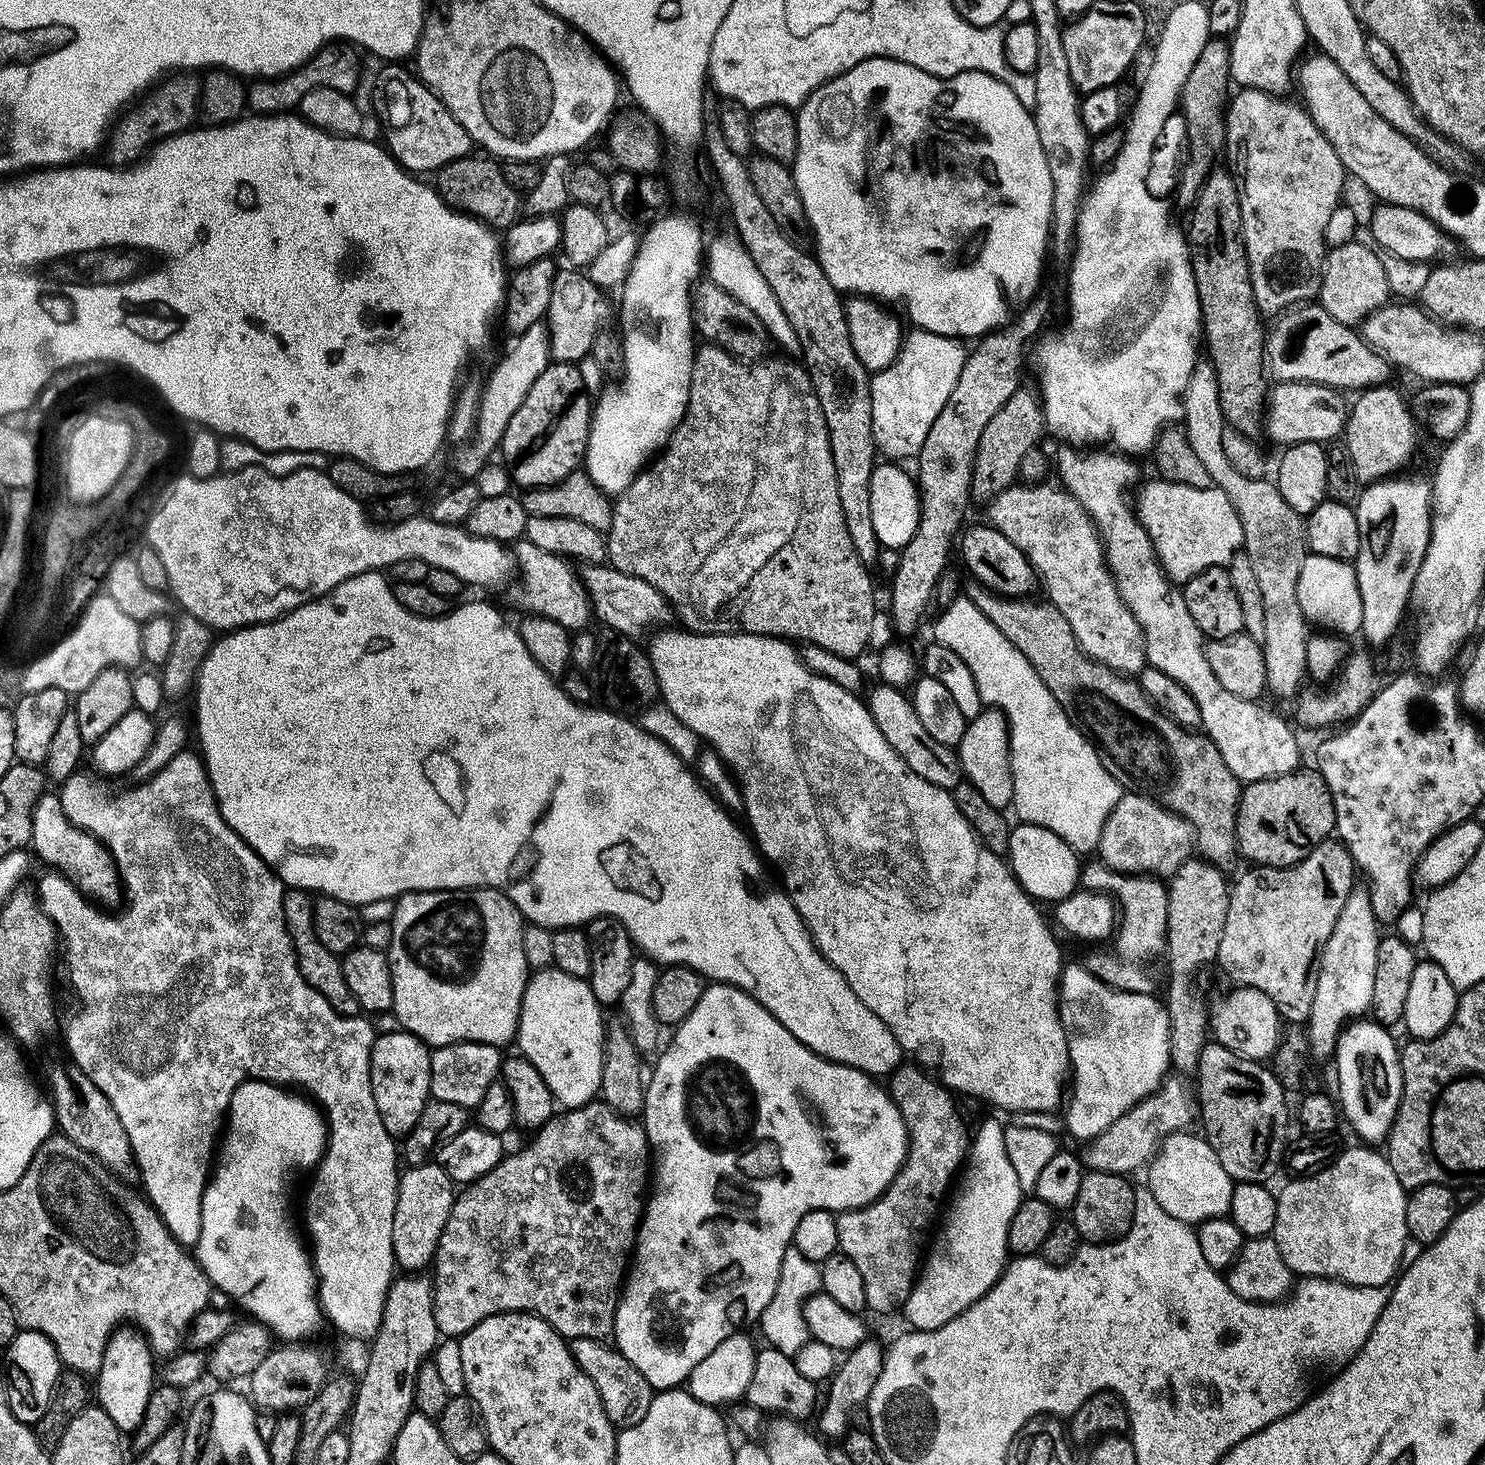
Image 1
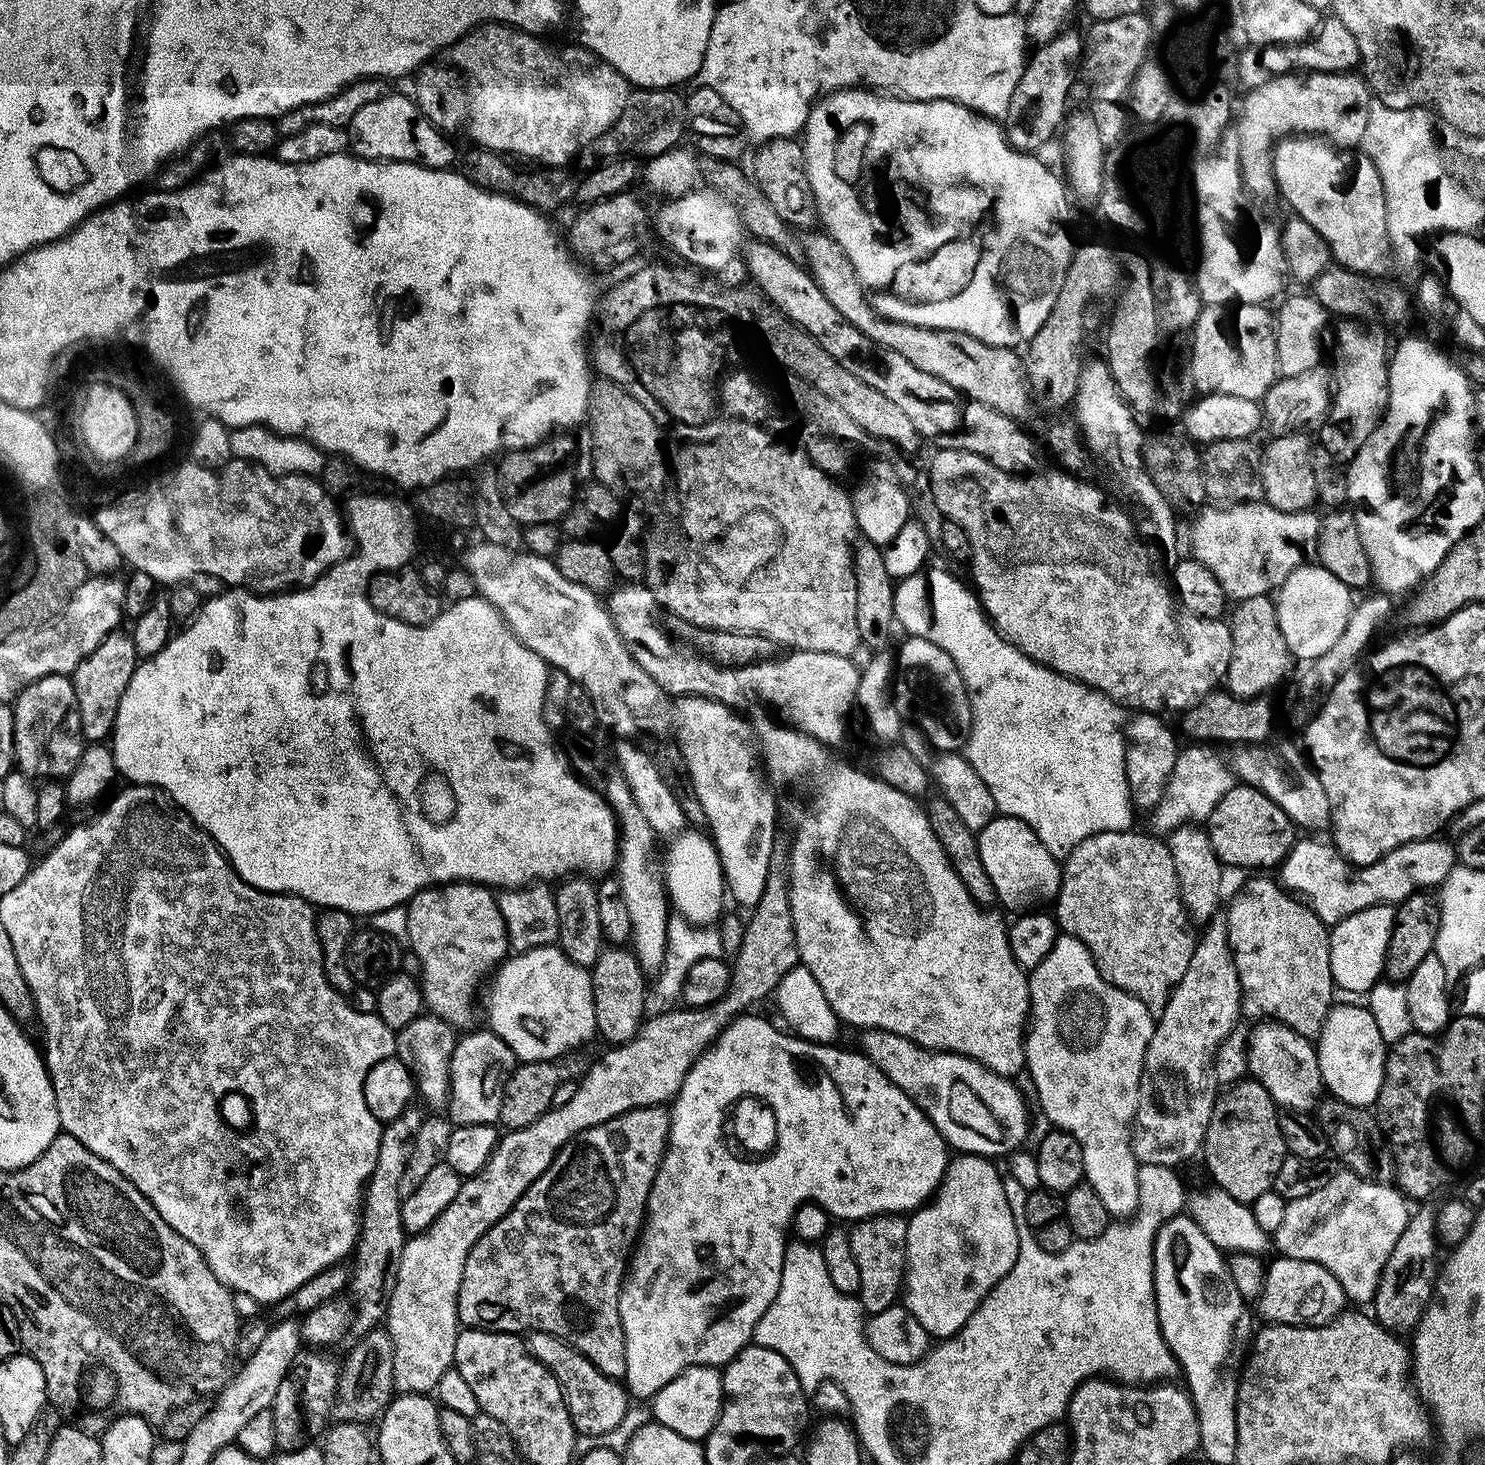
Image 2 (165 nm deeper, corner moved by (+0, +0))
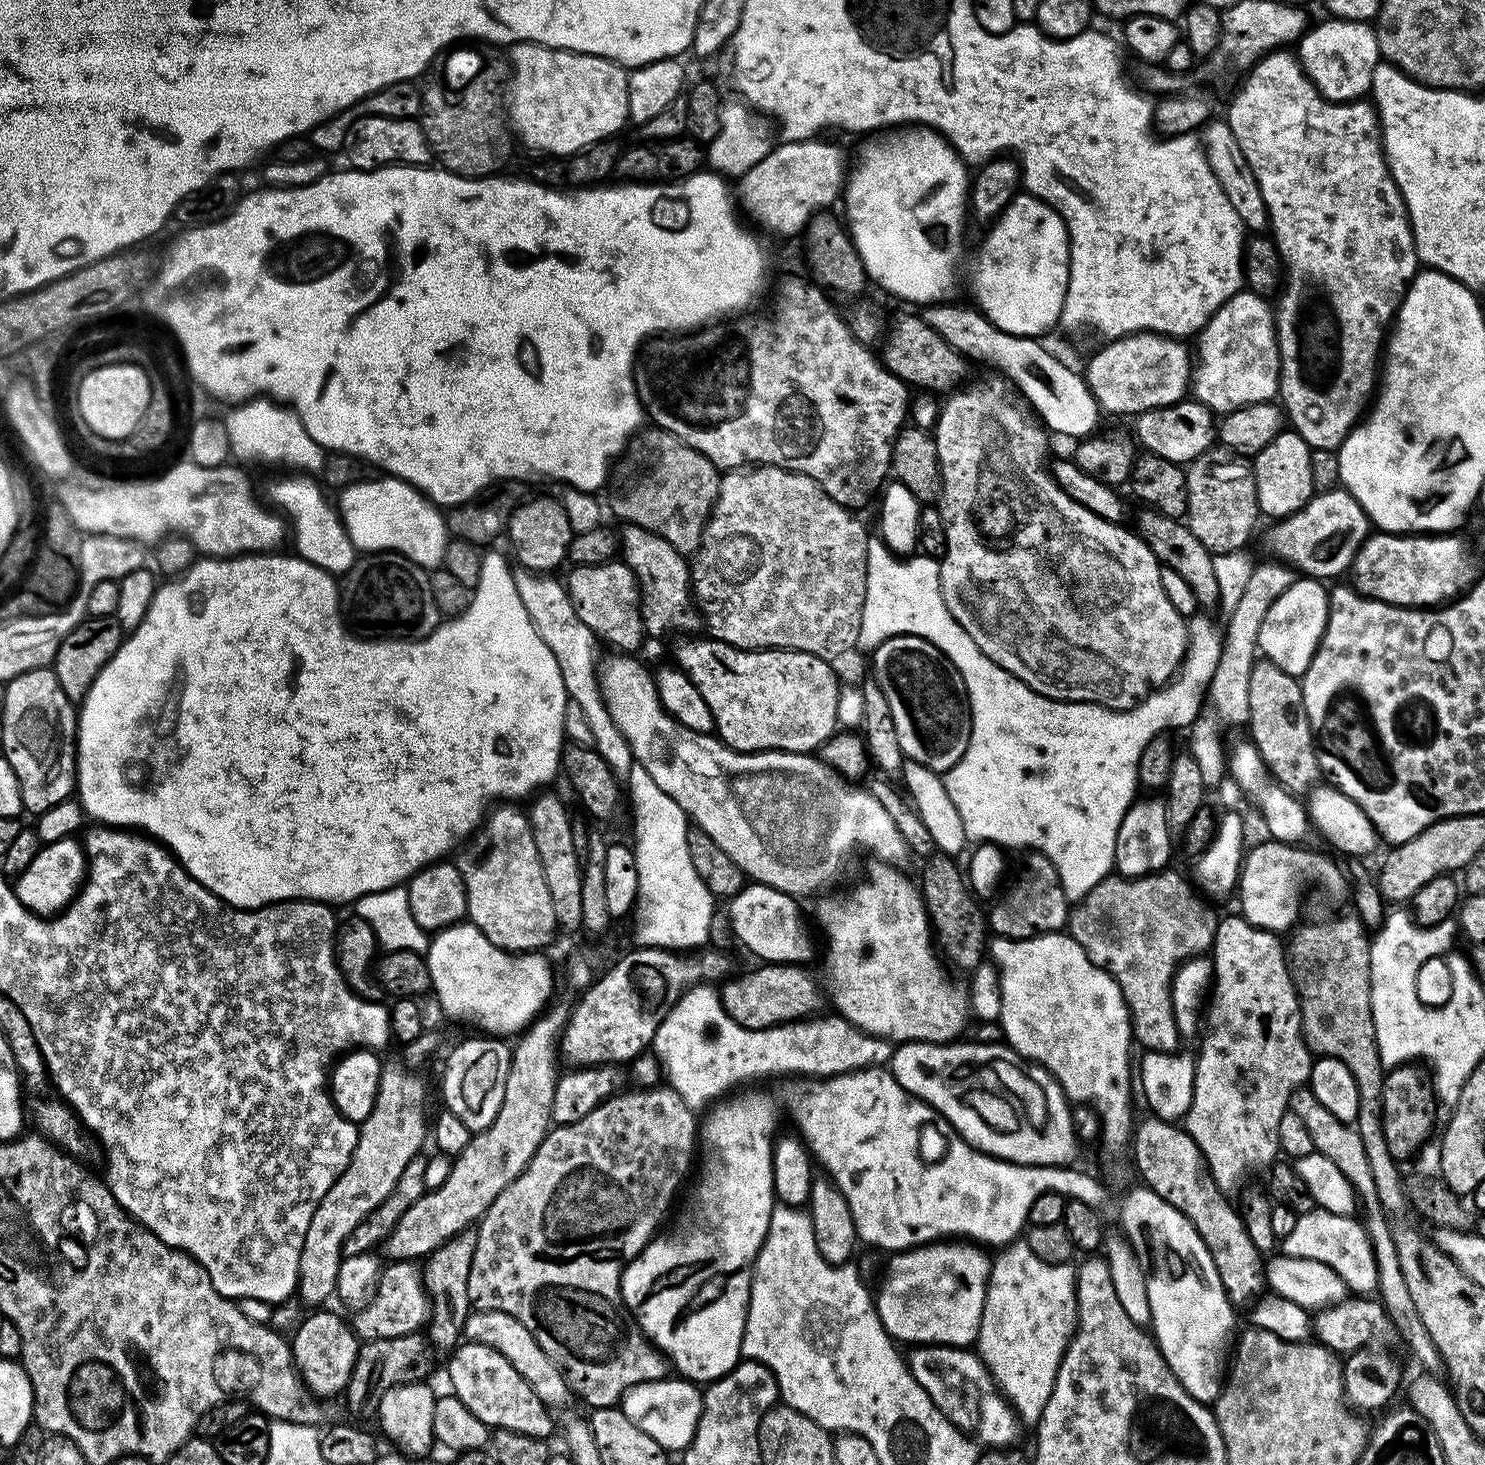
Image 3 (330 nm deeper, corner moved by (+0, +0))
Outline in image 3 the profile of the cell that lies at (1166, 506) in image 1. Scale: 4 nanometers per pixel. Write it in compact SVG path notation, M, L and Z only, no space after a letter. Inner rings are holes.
M1343 487L1318 492L1302 510L1273 523L1268 532L1268 548L1277 561L1291 566L1297 573L1321 582L1349 571L1352 559L1370 535L1370 521L1362 506Z

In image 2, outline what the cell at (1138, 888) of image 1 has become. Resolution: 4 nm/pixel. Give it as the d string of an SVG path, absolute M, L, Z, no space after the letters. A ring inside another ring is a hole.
M1106 830L1098 834L1090 834L1085 840L1078 842L1078 846L1074 846L1074 850L1070 850L1068 856L1063 857L1063 875L1060 877L1060 889L1054 901L1054 907L1056 907L1054 915L1059 931L1063 935L1078 938L1078 942L1082 942L1082 946L1086 946L1086 950L1090 950L1090 958L1094 958L1094 966L1098 970L1098 974L1102 974L1102 978L1106 978L1106 982L1110 982L1118 990L1138 998L1147 1006L1149 1012L1158 1014L1166 1006L1174 986L1178 986L1178 982L1182 982L1182 974L1186 974L1186 966L1190 966L1194 936L1188 933L1190 921L1184 911L1184 903L1180 900L1178 878L1174 874L1174 858L1171 848L1163 839L1153 838L1147 831L1145 831L1146 833L1136 831Z

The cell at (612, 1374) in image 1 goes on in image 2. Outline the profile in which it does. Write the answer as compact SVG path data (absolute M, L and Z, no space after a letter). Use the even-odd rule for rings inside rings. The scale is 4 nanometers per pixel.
M529 1332L526 1343L532 1357L542 1362L554 1378L558 1378L572 1424L581 1437L604 1436L627 1418L630 1397L627 1387L617 1377L602 1374L602 1370L598 1370L598 1366L594 1366L579 1350L554 1334Z

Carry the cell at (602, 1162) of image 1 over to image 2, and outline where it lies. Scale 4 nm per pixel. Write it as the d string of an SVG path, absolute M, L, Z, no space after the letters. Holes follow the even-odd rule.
M663 1107L635 1108L626 1114L618 1114L618 1118L610 1118L610 1122L602 1122L598 1126L590 1126L590 1130L580 1132L570 1142L566 1142L556 1151L556 1157L546 1166L546 1170L527 1188L514 1202L514 1206L470 1250L466 1258L466 1270L462 1270L462 1286L458 1290L458 1318L464 1328L482 1328L486 1332L511 1332L527 1334L529 1332L545 1332L562 1338L570 1346L574 1346L586 1358L602 1370L602 1374L623 1377L626 1370L626 1346L624 1331L620 1317L620 1286L626 1275L626 1265L630 1253L640 1235L644 1222L644 1213L648 1206L648 1192L656 1177L656 1169L668 1141L668 1112Z

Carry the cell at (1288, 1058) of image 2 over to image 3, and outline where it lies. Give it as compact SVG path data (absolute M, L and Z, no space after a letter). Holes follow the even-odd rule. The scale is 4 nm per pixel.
M1304 1086L1296 1089L1292 1094L1290 1111L1302 1118L1306 1130L1310 1130L1310 1139L1313 1140L1316 1151L1330 1158L1342 1174L1352 1183L1362 1208L1368 1211L1366 1229L1375 1252L1377 1262L1377 1289L1379 1303L1383 1304L1385 1313L1394 1328L1400 1331L1406 1340L1408 1352L1421 1364L1423 1371L1428 1374L1440 1374L1444 1372L1444 1363L1438 1354L1438 1346L1422 1326L1422 1318L1418 1318L1418 1310L1410 1299L1410 1290L1406 1286L1406 1278L1402 1278L1402 1265L1398 1262L1398 1250L1394 1246L1392 1228L1388 1224L1389 1217L1382 1211L1376 1199L1376 1187L1374 1186L1374 1174L1370 1174L1370 1158L1366 1158L1366 1150L1362 1146L1362 1138L1356 1132L1351 1123L1334 1118L1318 1098Z

